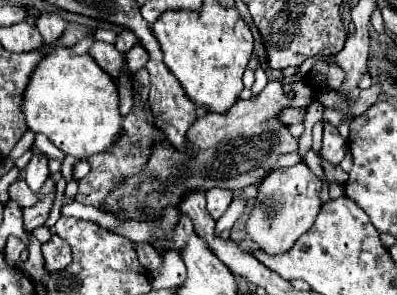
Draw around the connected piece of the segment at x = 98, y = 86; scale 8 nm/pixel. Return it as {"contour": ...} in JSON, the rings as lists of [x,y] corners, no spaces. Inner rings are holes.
{"contour":[[[55,49],[37,65],[33,79],[29,81],[29,87],[25,91],[23,113],[27,119],[27,127],[33,133],[47,135],[55,147],[59,147],[67,155],[73,155],[75,159],[87,161],[97,153],[105,153],[121,139],[123,133],[123,115],[119,113],[117,83],[89,55],[75,55],[71,49]]]}

